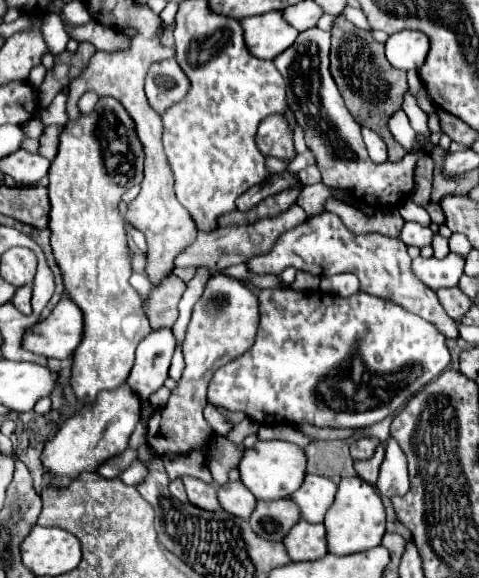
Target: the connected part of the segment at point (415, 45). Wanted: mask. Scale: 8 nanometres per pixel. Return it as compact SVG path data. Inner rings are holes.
M401 31L387 39L385 51L395 69L417 69L425 63L429 39L421 31Z

